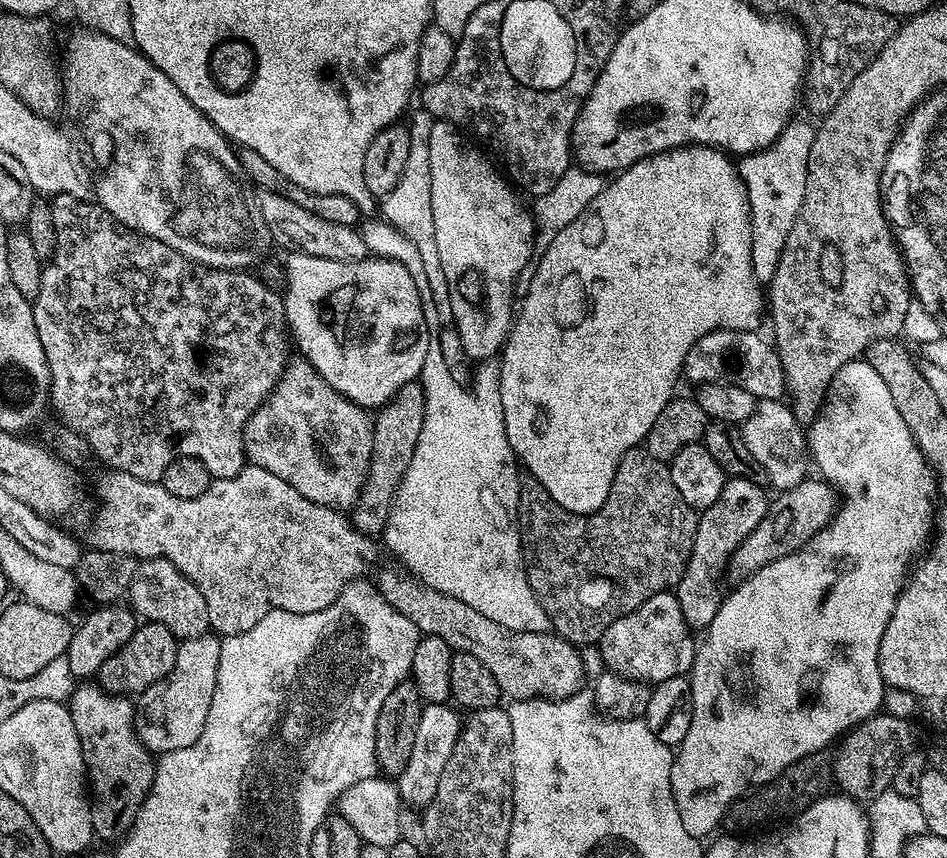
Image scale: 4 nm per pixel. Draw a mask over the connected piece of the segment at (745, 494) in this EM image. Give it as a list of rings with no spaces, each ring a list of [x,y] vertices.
[[[747,476],[725,479],[722,494],[718,494],[718,502],[699,513],[692,547],[696,550],[696,560],[700,560],[700,564],[727,565],[734,550],[738,550],[740,543],[760,525],[762,518],[766,518],[770,496],[756,483],[755,479]]]

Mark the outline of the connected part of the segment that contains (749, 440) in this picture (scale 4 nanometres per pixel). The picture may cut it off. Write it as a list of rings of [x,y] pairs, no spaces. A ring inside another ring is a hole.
[[[761,400],[756,403],[756,409],[741,425],[743,442],[751,457],[760,466],[763,475],[768,476],[775,491],[792,489],[803,481],[808,472],[806,464],[801,460],[808,450],[808,443],[803,427],[797,422],[791,407],[781,400]]]

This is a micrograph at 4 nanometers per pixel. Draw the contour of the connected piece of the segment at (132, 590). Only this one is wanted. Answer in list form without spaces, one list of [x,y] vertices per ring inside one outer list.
[[[142,560],[135,565],[133,581],[126,593],[127,603],[141,621],[161,624],[176,636],[177,641],[203,636],[210,628],[206,598],[190,578],[186,578],[168,560]]]

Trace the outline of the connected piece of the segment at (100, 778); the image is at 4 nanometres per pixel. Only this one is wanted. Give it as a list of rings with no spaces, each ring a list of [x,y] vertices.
[[[84,682],[73,687],[66,705],[72,715],[81,750],[84,751],[95,839],[119,842],[128,835],[129,828],[140,813],[140,807],[148,797],[156,773],[156,760],[138,738],[136,713],[131,699],[111,696],[99,683]]]

